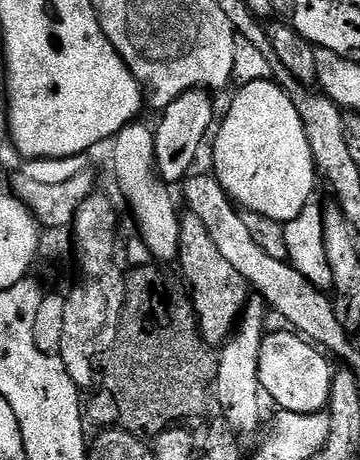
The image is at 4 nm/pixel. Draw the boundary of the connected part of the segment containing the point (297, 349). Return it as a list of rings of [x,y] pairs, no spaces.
[[[294,331],[275,332],[264,335],[263,345],[261,346],[261,358],[259,359],[259,382],[264,393],[267,392],[280,405],[284,412],[321,412],[326,409],[327,399],[331,393],[331,378],[333,367],[326,360],[328,357],[316,345],[308,342],[304,337]]]

